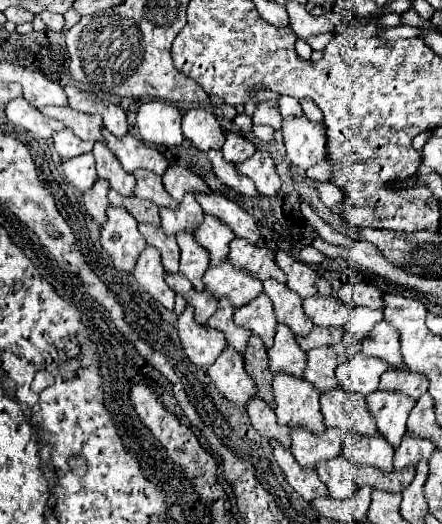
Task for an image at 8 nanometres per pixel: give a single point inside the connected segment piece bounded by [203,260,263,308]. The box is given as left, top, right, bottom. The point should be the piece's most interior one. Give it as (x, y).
(224, 281)

